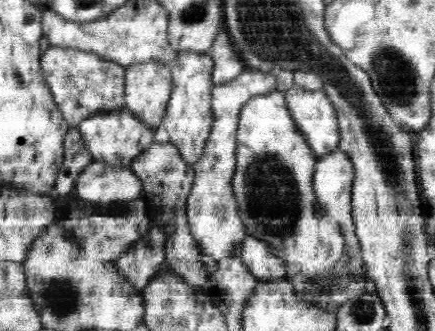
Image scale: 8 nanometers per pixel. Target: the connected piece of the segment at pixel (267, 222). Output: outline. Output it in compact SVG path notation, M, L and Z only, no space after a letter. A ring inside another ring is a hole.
M273 89L249 97L239 109L236 127L236 168L232 179L232 192L237 212L246 235L265 242L275 257L284 265L284 279L294 289L294 294L304 303L324 313L337 311L348 299L365 291L364 276L351 276L351 289L335 289L331 295L312 293L308 289L308 279L316 273L331 271L332 265L341 255L344 239L339 227L321 227L325 221L324 210L320 207L312 188L312 173L318 157L313 156L307 144L296 130L287 110L285 93Z

